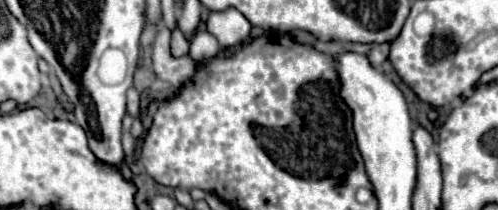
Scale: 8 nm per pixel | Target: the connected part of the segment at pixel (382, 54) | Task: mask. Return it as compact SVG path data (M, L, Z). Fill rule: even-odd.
M379 43L379 45L375 45L371 51L369 51L369 59L371 59L371 65L375 65L375 67L379 67L385 59L387 59L387 55L389 55L389 43Z

